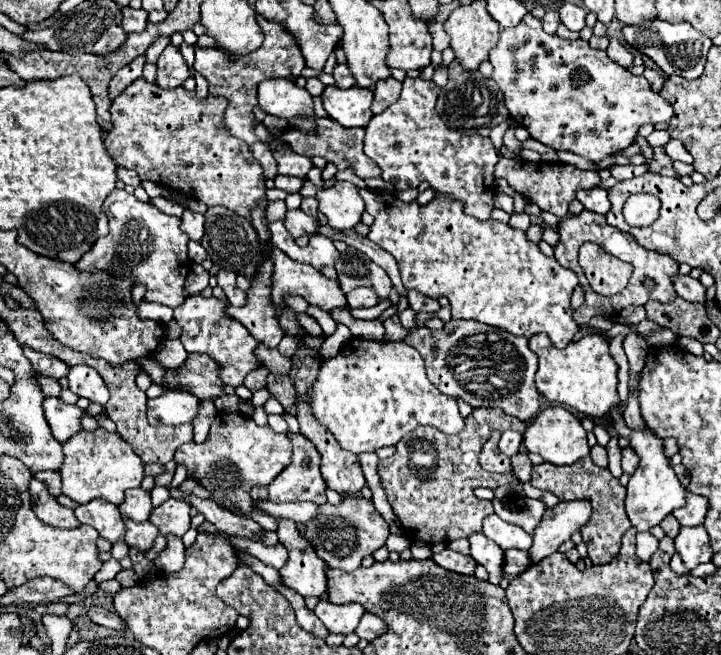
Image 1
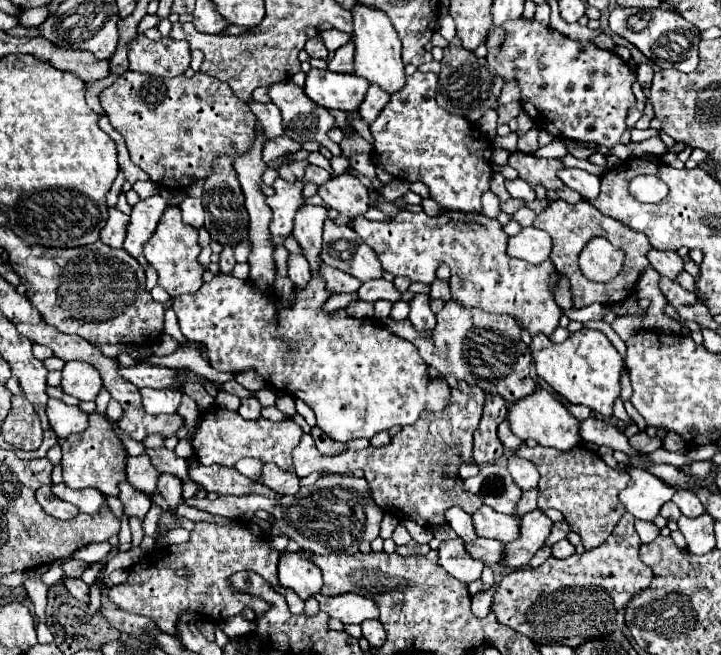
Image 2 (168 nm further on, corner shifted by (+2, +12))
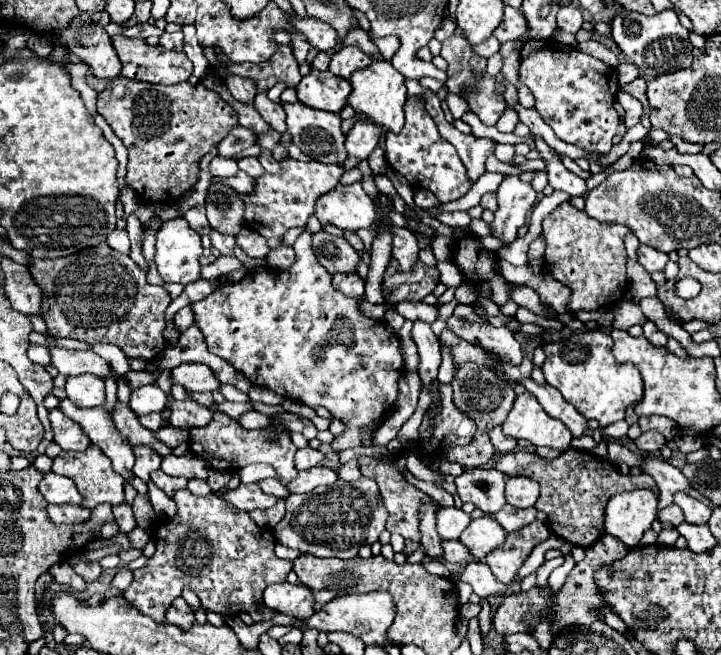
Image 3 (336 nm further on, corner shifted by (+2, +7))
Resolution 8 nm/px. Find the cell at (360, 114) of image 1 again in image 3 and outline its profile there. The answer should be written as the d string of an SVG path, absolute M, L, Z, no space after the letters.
M311 69L311 73L301 79L295 91L299 101L307 107L339 113L347 105L351 85L347 79L341 79L329 71Z

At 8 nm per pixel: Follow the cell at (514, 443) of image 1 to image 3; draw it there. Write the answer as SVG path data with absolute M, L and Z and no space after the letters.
M495 427L489 431L489 437L491 437L491 443L493 447L499 451L499 453L511 453L515 451L519 445L517 445L517 439L515 437L509 437L501 431L501 427Z

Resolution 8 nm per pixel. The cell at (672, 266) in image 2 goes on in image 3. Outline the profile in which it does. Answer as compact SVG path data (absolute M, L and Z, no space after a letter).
M641 245L639 251L639 263L647 269L647 273L657 273L657 271L663 271L667 261L669 261L669 255L667 253L661 253L653 247L647 247L647 245Z

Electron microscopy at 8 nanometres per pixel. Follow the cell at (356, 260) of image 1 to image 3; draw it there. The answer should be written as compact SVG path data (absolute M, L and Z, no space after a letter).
M319 231L313 235L313 249L329 273L357 273L361 257L343 237Z

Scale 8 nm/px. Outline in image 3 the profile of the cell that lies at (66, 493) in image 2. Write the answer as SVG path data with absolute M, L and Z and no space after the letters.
M45 473L43 481L39 483L39 491L47 499L47 503L83 503L83 497L79 495L75 483L63 475Z

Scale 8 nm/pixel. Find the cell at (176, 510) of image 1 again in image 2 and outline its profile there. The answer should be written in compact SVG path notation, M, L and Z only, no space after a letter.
M161 474L157 490L163 494L163 498L169 502L169 506L175 508L183 500L181 498L181 486L183 486L183 482L177 476L173 476L173 474Z

